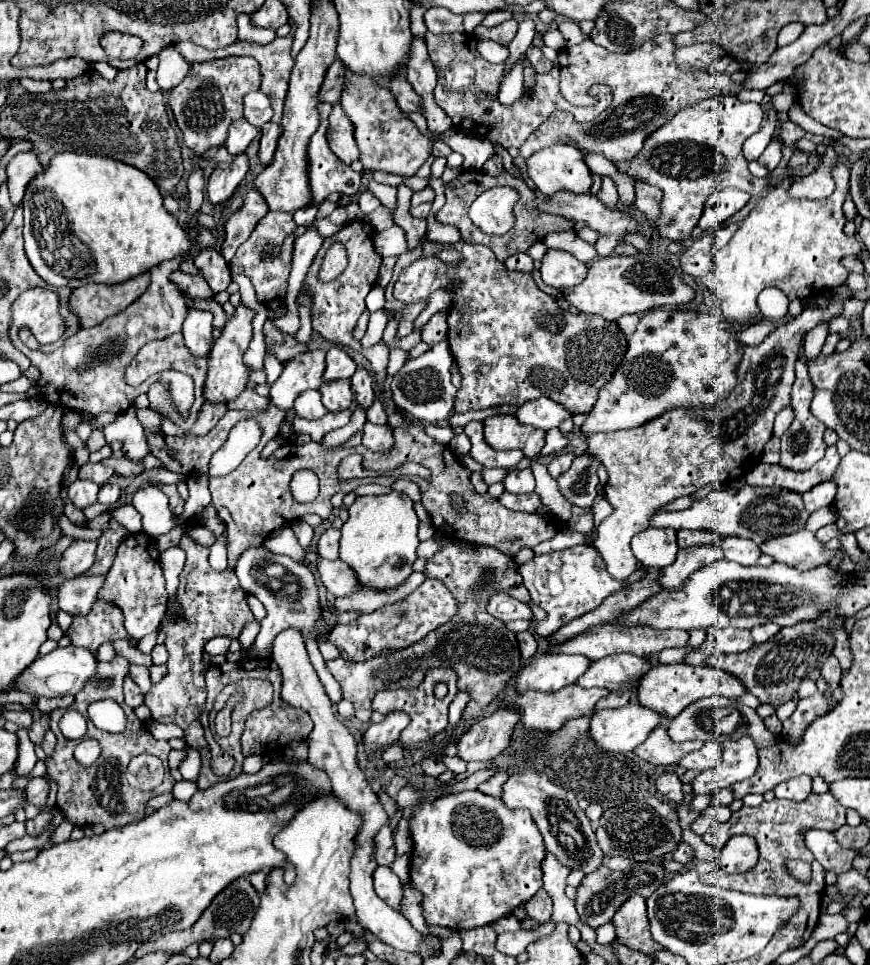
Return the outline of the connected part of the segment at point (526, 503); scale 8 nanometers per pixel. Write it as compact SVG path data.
M503 492L498 500L505 508L523 510L523 512L535 512L541 506L541 500L539 500L539 496L535 492L533 494L509 494L509 492Z

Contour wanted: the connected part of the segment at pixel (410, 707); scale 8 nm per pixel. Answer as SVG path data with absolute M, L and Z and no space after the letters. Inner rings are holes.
M433 668L428 670L423 683L419 684L417 688L409 688L409 690L397 690L397 694L393 694L391 690L379 691L373 696L371 700L371 708L375 712L381 714L389 714L389 712L405 712L411 718L411 724L401 732L401 742L403 744L415 744L415 742L423 742L433 738L435 734L443 732L447 728L447 708L453 702L457 694L457 674L453 668ZM437 682L447 682L449 686L449 694L441 700L441 704L437 702L435 694L433 694L433 686Z

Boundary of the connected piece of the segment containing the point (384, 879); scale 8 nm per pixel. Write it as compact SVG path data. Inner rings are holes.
M379 866L373 872L373 880L375 880L375 894L385 900L387 906L391 906L393 910L401 910L401 900L403 900L403 890L399 884L399 878L393 874L393 870L389 866Z

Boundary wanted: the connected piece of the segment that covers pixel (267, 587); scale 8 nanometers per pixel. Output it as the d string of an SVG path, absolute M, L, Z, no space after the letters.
M261 546L261 548L249 548L247 552L243 552L243 556L237 562L235 572L237 572L237 578L239 578L241 586L251 596L261 600L263 606L267 608L267 616L261 620L261 630L259 630L249 654L255 656L255 658L269 658L271 656L271 642L281 632L281 628L289 628L289 626L299 628L303 632L313 668L317 670L317 676L319 676L321 684L325 686L325 692L329 694L331 702L337 704L341 700L341 688L339 688L337 680L333 680L331 672L327 672L325 660L323 660L323 656L317 648L315 624L323 616L323 606L321 606L319 590L317 590L317 584L315 584L315 578L311 574L311 570L305 564L299 564L295 560L287 560L287 556L275 556L275 554L267 552Z

